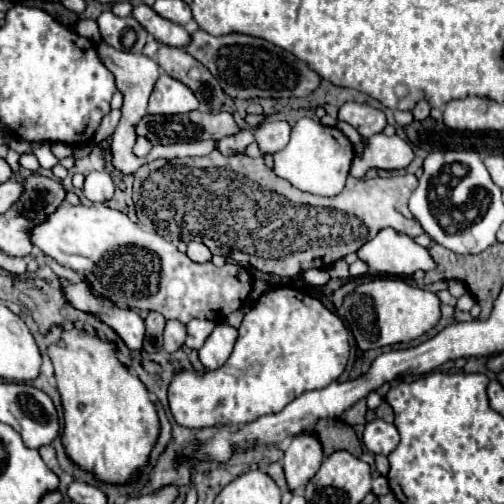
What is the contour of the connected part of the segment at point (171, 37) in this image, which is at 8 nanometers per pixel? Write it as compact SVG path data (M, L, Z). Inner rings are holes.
M146 4L136 6L132 10L132 18L136 18L140 22L140 26L144 26L144 30L148 30L148 34L152 34L156 38L158 44L180 48L180 46L186 46L190 42L190 34L182 26L158 16Z

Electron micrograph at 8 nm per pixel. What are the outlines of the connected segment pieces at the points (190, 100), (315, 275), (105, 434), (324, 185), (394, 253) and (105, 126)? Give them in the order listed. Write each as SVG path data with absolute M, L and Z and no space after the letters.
M160 74L150 94L150 102L148 102L150 114L172 116L172 114L184 114L196 108L198 108L198 100L188 86L170 78L168 74Z
M318 268L308 270L308 272L302 274L302 278L304 278L304 282L308 282L308 284L312 284L312 286L322 286L322 284L326 284L326 282L330 280L326 268L322 268L322 270L318 270Z
M64 330L62 338L56 344L48 346L48 356L54 364L54 376L64 406L62 446L68 458L84 472L92 472L100 482L116 486L136 482L142 468L148 464L150 452L160 434L158 414L146 386L134 374L130 374L126 366L116 358L112 344L102 338L90 338L86 334L80 334L78 330Z
M300 118L292 128L288 146L274 154L274 172L276 176L288 180L302 192L318 196L336 196L344 190L352 160L354 146L338 128L324 126L312 118Z
M392 228L380 230L356 254L376 274L412 276L416 270L428 272L436 266L426 248Z
M111 110L102 119L99 128L97 129L93 141L95 144L99 144L108 135L111 135L121 118L120 110Z

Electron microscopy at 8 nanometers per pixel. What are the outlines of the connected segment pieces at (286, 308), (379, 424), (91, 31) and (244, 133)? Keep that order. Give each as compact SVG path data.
M274 288L258 298L238 328L240 336L228 362L212 372L178 372L168 388L168 400L174 420L186 428L212 428L230 422L254 422L264 414L276 414L294 398L308 390L324 388L338 380L350 356L349 332L342 320L332 314L320 300L294 290Z
M374 420L366 424L364 430L364 446L374 454L390 454L398 446L398 430L394 424L388 424L384 420Z
M80 20L78 22L78 28L76 28L76 32L80 34L80 36L84 36L84 38L88 38L88 40L92 40L92 42L100 42L100 34L98 34L98 24L94 22L94 20Z
M238 130L236 134L232 134L232 136L228 136L228 138L222 138L222 140L218 142L218 150L220 150L222 154L228 154L228 156L232 156L232 154L242 154L242 152L246 150L246 146L252 144L252 142L254 142L252 130Z

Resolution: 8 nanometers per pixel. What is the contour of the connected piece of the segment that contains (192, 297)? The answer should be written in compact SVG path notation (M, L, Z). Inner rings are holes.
M62 204L44 222L32 226L30 242L58 264L80 272L98 294L114 300L116 306L160 312L166 320L180 320L184 324L194 318L222 322L228 314L242 308L252 290L252 278L242 266L224 264L218 268L212 262L196 264L178 252L172 242L136 226L126 214L106 204Z

